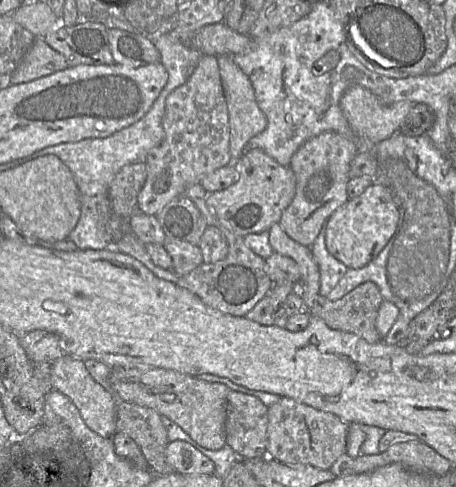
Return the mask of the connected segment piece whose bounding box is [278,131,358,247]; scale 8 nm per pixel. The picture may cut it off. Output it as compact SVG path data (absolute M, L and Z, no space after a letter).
M327 131L307 140L293 154L289 167L296 178L295 195L278 222L290 238L310 247L331 214L349 200L347 185L350 163L357 153L352 140Z

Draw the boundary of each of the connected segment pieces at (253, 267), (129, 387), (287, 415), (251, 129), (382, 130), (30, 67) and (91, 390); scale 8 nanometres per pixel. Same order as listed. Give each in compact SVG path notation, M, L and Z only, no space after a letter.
M200 184L186 187L181 194L190 199L204 215L208 226L217 227L225 237L229 251L227 257L213 264L202 263L191 272L178 278L176 284L197 295L206 305L222 313L233 316L245 316L264 296L274 288L274 284L265 270L265 260L255 254L244 243L244 237L225 228L214 211L206 203L206 192Z
M111 367L110 381L114 396L139 406L151 408L179 425L195 442L209 450L219 450L226 443L226 402L230 389L220 383L199 380L172 370Z
M282 397L268 407L266 457L287 465L309 465L328 470L346 453L347 431L348 424L338 416Z
M233 55L217 56L222 88L229 114L230 160L227 166L234 167L245 152L248 141L265 130L267 119L257 105L255 92L248 76L233 61Z
M361 86L349 88L340 100L341 110L352 129L374 143L397 133L414 104L417 103L400 101L386 105Z
M36 38L13 72L10 84L28 83L58 71L65 70L67 67L68 65L63 55L52 49L43 38Z
M64 355L51 365L53 390L68 397L76 406L86 426L103 438L112 438L117 432L117 407L114 396L98 384L84 365L84 361Z

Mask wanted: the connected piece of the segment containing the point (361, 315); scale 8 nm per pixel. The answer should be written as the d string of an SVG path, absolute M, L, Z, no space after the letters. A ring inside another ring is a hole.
M364 282L338 300L332 301L325 296L318 295L309 313L311 316L322 319L332 329L353 333L373 344L382 340L376 327L382 301L383 297L378 286L373 282Z

